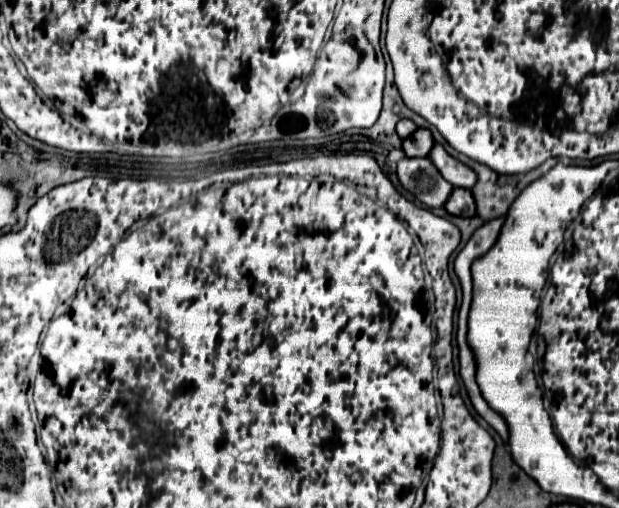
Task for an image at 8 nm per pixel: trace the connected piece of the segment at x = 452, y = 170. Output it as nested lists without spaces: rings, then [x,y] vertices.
[[[435,143],[435,147],[429,153],[433,165],[439,169],[439,173],[455,187],[463,187],[463,189],[473,189],[475,187],[475,171],[467,165],[463,165],[461,161],[457,161],[455,157],[451,157],[443,145]]]

